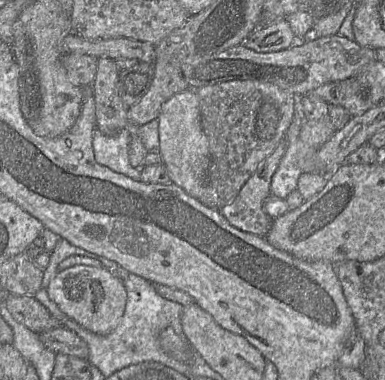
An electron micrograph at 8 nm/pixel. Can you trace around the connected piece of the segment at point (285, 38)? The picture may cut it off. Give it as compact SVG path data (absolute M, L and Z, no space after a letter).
M281 19L256 28L243 44L258 53L271 53L289 49L295 37L290 24Z

